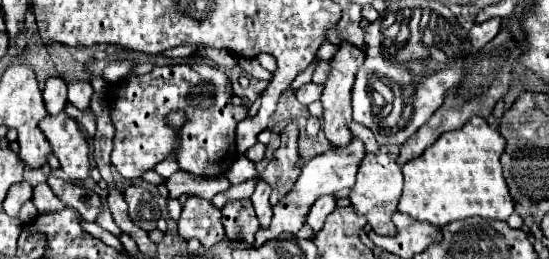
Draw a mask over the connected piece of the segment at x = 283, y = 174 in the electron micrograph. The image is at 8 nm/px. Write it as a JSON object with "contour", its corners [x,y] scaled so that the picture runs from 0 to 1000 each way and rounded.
{"contour":[[[525,479],[508,525],[514,533],[514,564],[485,625],[481,656],[459,695],[463,710],[470,695],[485,695],[492,710],[495,795],[503,795],[506,772],[514,772],[532,734],[532,718],[539,710],[543,672],[550,656],[546,595],[543,595],[543,486]]]}

